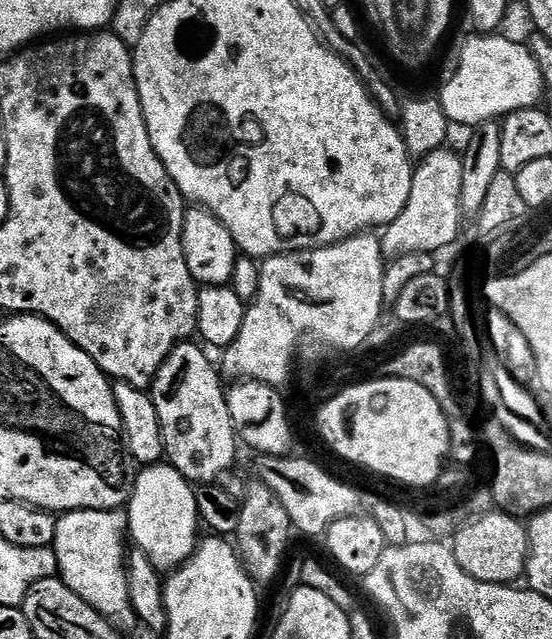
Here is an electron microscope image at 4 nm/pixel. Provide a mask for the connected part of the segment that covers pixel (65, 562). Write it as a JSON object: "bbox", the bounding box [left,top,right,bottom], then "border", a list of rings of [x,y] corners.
{"bbox":[53,510,130,619],"border":[[[76,510],[57,518],[53,551],[58,577],[72,592],[86,601],[97,614],[115,619],[130,609],[129,586],[126,585],[126,550],[124,539],[128,523],[127,510]]]}

